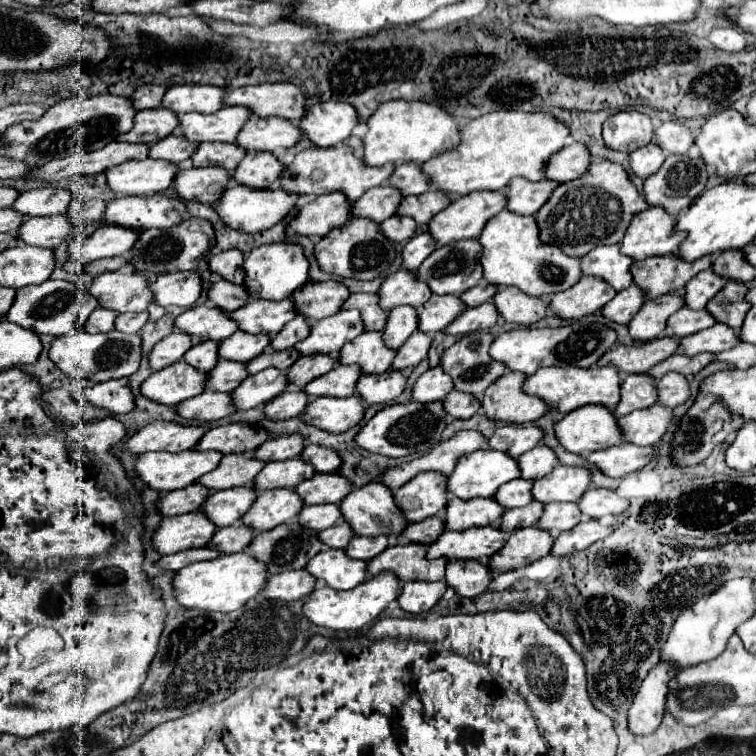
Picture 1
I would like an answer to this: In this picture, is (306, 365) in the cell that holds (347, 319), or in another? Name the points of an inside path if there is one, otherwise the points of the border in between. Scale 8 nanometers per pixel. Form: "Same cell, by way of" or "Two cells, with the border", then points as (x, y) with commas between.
Two cells, with the border (302, 355), (308, 356), (323, 353), (337, 356)

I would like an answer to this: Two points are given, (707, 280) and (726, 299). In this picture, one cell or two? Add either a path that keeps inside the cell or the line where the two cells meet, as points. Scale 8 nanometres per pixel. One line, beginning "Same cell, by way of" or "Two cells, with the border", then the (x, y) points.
Two cells, with the border (706, 309), (707, 304), (725, 287), (727, 279)

